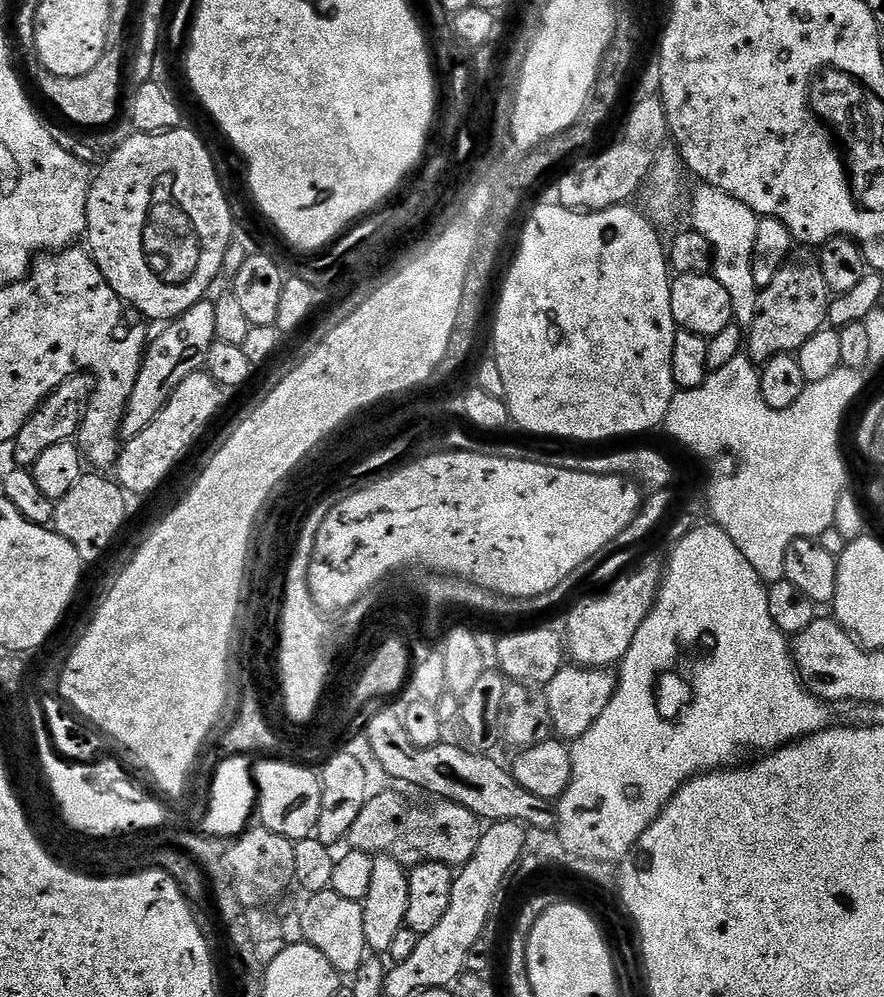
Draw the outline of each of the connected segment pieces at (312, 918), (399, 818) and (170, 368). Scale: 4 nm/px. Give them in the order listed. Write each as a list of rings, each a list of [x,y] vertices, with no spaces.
[[[331,890],[326,892],[313,892],[307,897],[304,908],[299,909],[302,918],[302,934],[304,943],[322,950],[341,974],[355,974],[366,957],[369,955],[368,943],[366,942],[366,926],[362,922],[363,903],[359,900],[342,898],[342,894]]]
[[[380,792],[377,796],[376,793],[369,795],[367,802],[362,806],[362,814],[358,814],[354,826],[350,826],[347,843],[355,851],[371,852],[376,856],[389,856],[405,866],[425,864],[431,860],[449,866],[462,866],[470,862],[470,858],[474,858],[474,850],[478,850],[482,831],[480,817],[466,810],[466,806],[454,803],[453,800],[436,798],[428,803],[432,804],[419,804],[418,801],[411,800],[400,792]]]
[[[205,298],[194,302],[190,310],[186,310],[175,320],[167,321],[160,333],[155,333],[154,339],[149,343],[143,360],[140,361],[140,373],[138,382],[134,382],[134,394],[130,394],[130,402],[126,406],[126,414],[120,423],[120,439],[127,442],[138,438],[158,414],[170,402],[174,390],[190,378],[190,374],[201,371],[207,362],[207,354],[210,348],[217,341],[214,330],[215,315],[214,303],[211,299]]]

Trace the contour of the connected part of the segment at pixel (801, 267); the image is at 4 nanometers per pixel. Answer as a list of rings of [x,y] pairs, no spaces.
[[[811,251],[801,252],[804,252],[801,256],[793,255],[784,263],[770,286],[760,289],[756,313],[746,332],[746,355],[757,366],[763,366],[775,356],[799,352],[800,347],[828,323],[828,303],[834,294],[826,286],[819,259],[808,253]]]

